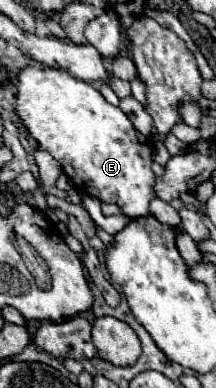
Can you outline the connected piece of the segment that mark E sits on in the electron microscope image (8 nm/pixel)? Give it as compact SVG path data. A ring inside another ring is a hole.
M26 67L18 77L18 95L16 111L28 133L38 141L40 149L48 151L64 169L64 173L74 181L74 187L80 193L88 193L100 201L116 203L122 213L130 219L142 217L148 213L148 205L154 199L154 171L152 171L152 153L154 145L148 137L134 129L130 119L114 105L110 105L98 89L90 83L80 81L60 69L36 69Z

